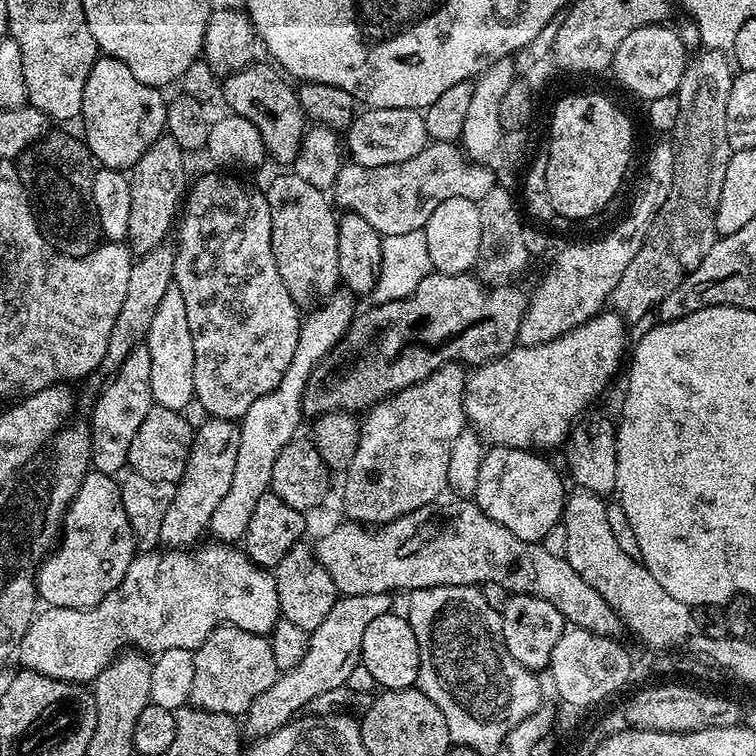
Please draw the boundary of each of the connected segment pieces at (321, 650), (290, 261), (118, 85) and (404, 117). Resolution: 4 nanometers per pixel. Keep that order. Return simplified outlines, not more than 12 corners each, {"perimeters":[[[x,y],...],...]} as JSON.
{"perimeters":[[[387,592],[337,599],[299,664],[248,707],[263,739],[316,696],[342,688]],[[284,170],[266,187],[272,253],[298,306],[341,283],[338,212]],[[103,55],[86,78],[93,161],[133,168],[165,135],[165,97]],[[368,108],[347,130],[364,168],[406,162],[430,143],[419,108]]]}

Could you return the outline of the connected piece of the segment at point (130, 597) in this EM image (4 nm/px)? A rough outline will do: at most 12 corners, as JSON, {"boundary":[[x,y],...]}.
{"boundary":[[231,543],[141,551],[92,608],[45,607],[21,665],[84,686],[118,654],[268,636],[275,575]]}

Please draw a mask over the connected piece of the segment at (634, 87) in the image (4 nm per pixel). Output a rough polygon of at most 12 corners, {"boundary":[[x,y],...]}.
{"boundary":[[667,23],[622,38],[611,71],[647,102],[679,93],[690,52]]}

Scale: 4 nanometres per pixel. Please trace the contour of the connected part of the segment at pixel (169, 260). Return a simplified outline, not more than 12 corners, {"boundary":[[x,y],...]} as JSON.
{"boundary":[[159,244],[133,263],[100,363],[115,374],[147,341],[173,285],[176,249]]}

